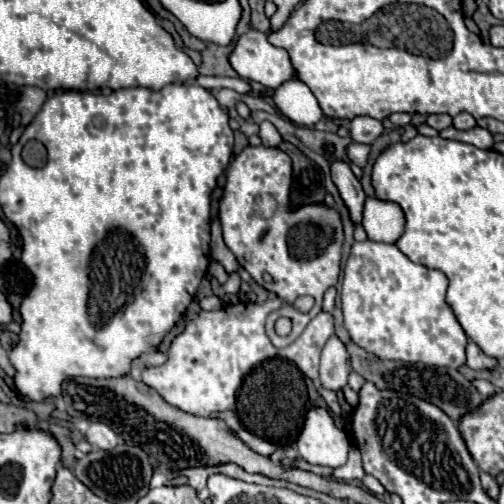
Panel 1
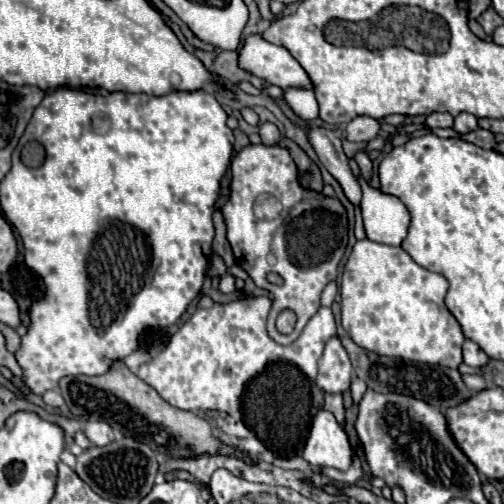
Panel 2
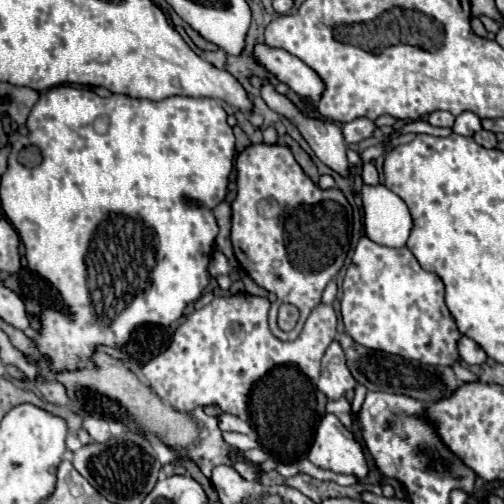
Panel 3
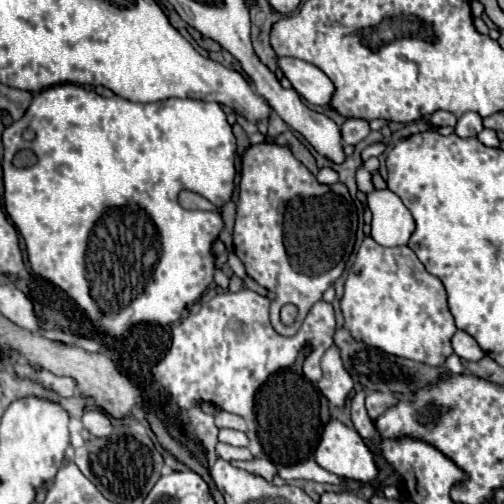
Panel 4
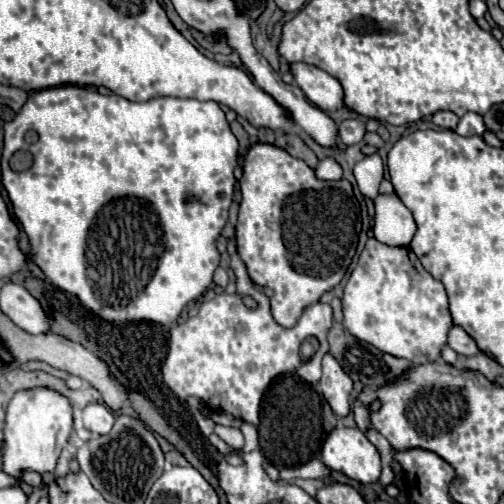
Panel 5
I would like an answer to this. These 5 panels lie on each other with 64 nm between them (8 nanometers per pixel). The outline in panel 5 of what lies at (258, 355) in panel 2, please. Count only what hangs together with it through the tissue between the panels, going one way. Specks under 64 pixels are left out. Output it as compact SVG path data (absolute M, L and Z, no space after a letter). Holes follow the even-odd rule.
M238 254L230 258L230 268L236 274L236 294L218 294L210 302L202 302L198 316L170 330L170 350L162 364L162 374L174 372L174 394L180 400L190 396L200 398L210 408L230 412L248 424L260 422L260 400L268 384L280 374L298 374L308 384L320 382L320 362L328 352L328 330L332 326L332 306L316 302L304 310L298 324L290 330L278 326L270 314L270 300L266 294L252 286L246 274L246 266ZM244 296L256 300L256 308L244 304ZM306 338L318 338L320 348L308 362L300 362L300 344Z

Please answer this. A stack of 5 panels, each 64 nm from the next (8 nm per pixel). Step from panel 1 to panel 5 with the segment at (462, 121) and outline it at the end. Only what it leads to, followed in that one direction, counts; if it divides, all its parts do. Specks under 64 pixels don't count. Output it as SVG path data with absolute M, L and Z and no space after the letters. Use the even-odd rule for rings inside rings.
M468 112L460 118L458 126L456 126L456 132L460 136L476 136L476 134L482 134L486 128L484 128L484 122L482 122L482 116L476 114L476 112Z

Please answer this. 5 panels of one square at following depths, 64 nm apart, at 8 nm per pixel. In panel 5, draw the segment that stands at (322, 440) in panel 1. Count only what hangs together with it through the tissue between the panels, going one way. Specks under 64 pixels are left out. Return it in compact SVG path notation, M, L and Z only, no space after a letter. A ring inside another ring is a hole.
M336 426L326 436L326 442L320 452L320 460L326 468L330 468L334 472L342 472L360 484L372 484L372 482L378 482L378 478L380 478L380 454L358 428Z

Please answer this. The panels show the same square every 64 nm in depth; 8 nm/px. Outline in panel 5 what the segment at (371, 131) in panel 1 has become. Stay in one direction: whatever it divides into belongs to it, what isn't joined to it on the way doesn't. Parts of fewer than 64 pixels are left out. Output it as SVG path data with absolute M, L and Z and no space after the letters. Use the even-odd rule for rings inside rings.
M344 120L340 126L338 126L338 138L340 142L344 142L346 146L352 146L352 144L358 144L366 134L366 124L364 120Z

